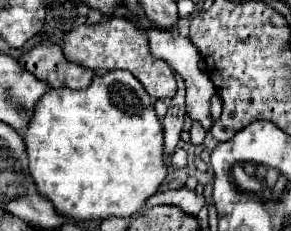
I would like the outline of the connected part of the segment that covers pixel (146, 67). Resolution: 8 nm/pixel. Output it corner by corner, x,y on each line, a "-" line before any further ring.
111,17
103,19
97,25
81,25
73,29
65,37
63,53
69,61
79,63
91,71
113,71
113,69
131,71
141,81
145,91
155,99
167,99
167,97
171,99
173,93
177,91
173,69
165,61
155,59
149,53
145,31
141,31
133,21
125,17

